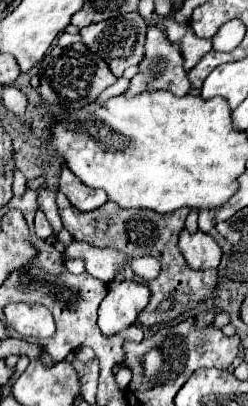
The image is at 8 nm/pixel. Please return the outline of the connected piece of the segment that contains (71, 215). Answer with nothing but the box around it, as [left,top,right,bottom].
[56,192,218,326]

